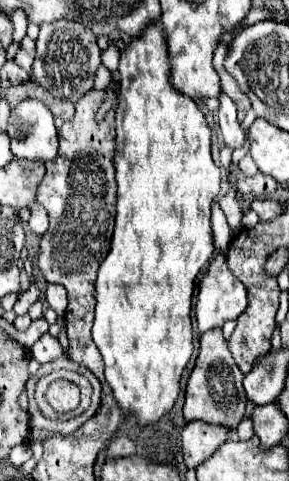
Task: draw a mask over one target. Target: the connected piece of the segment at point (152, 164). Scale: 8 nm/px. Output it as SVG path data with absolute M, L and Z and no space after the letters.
M152 24L140 38L134 38L120 58L120 104L116 108L116 152L114 152L114 168L116 168L116 180L118 180L118 204L116 204L116 228L112 236L112 248L104 262L100 264L98 278L96 278L96 318L92 326L92 340L96 348L100 350L106 366L106 382L112 388L112 396L122 408L122 412L130 412L136 418L138 428L154 426L166 412L172 410L172 406L178 400L180 394L180 378L186 370L194 344L192 344L192 322L190 322L190 308L192 308L192 292L194 292L194 280L200 274L200 270L210 262L214 256L214 240L210 230L210 208L220 192L220 168L212 162L210 156L210 128L206 124L204 112L198 108L198 104L192 98L186 98L182 92L170 86L170 64L168 64L168 48L164 42L162 32L156 24Z

